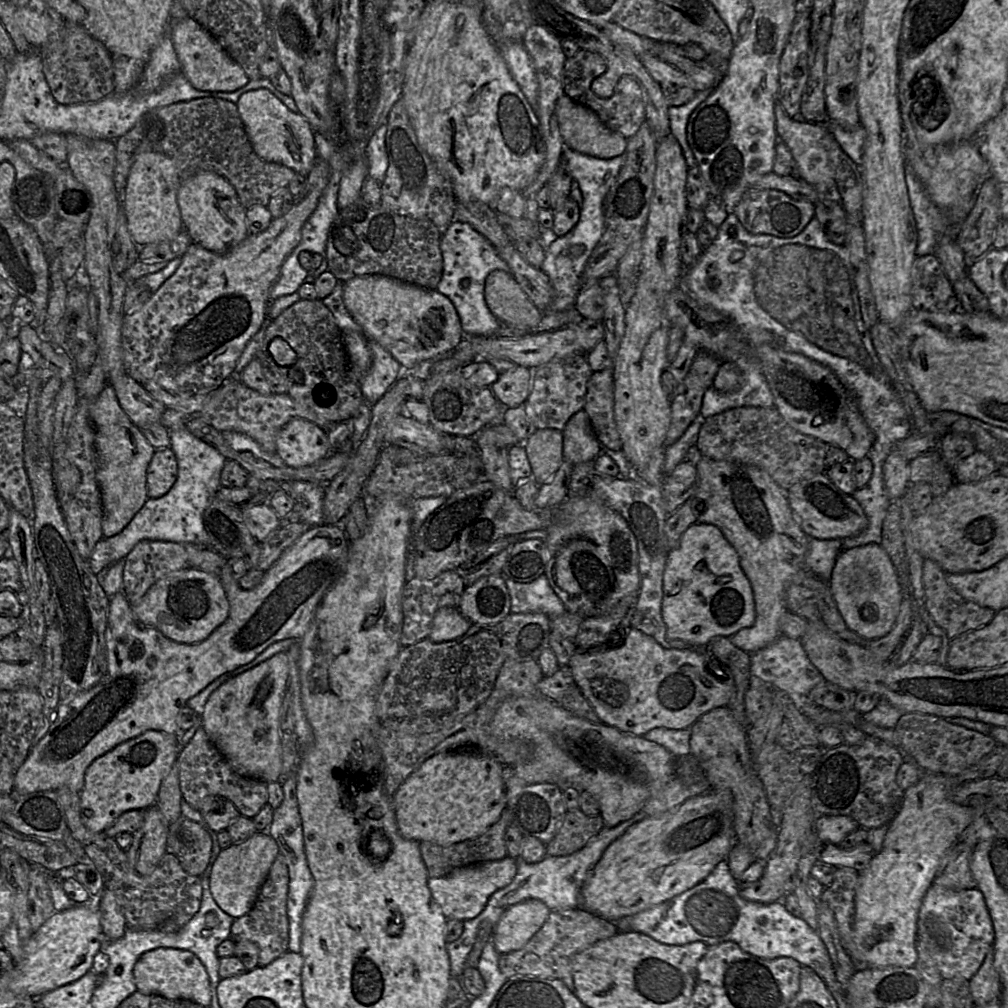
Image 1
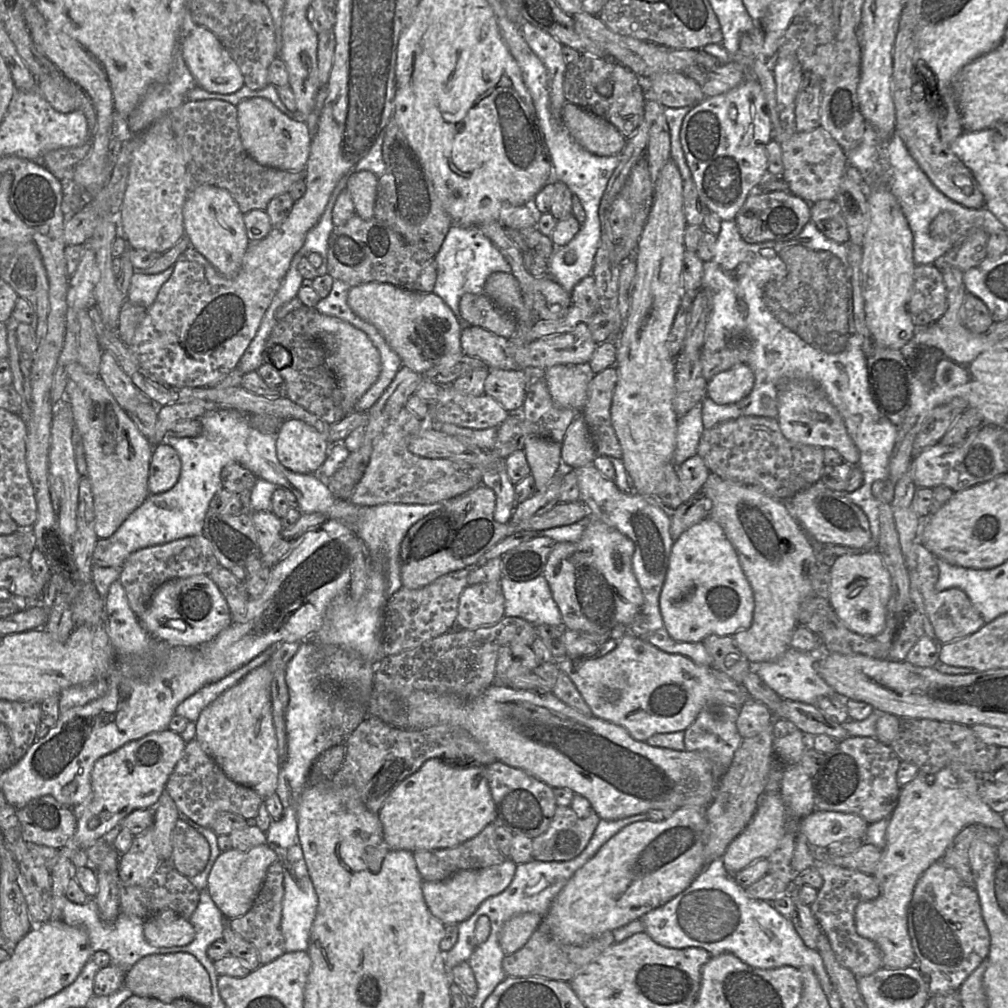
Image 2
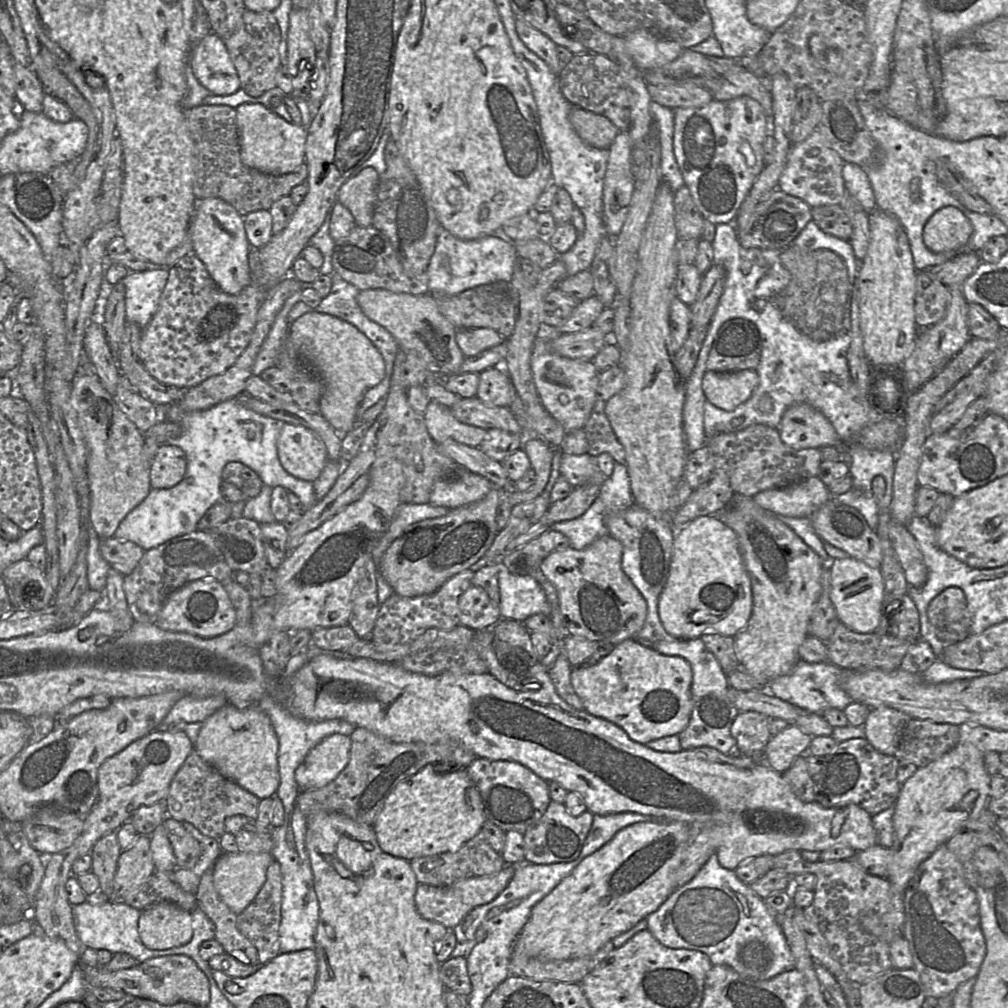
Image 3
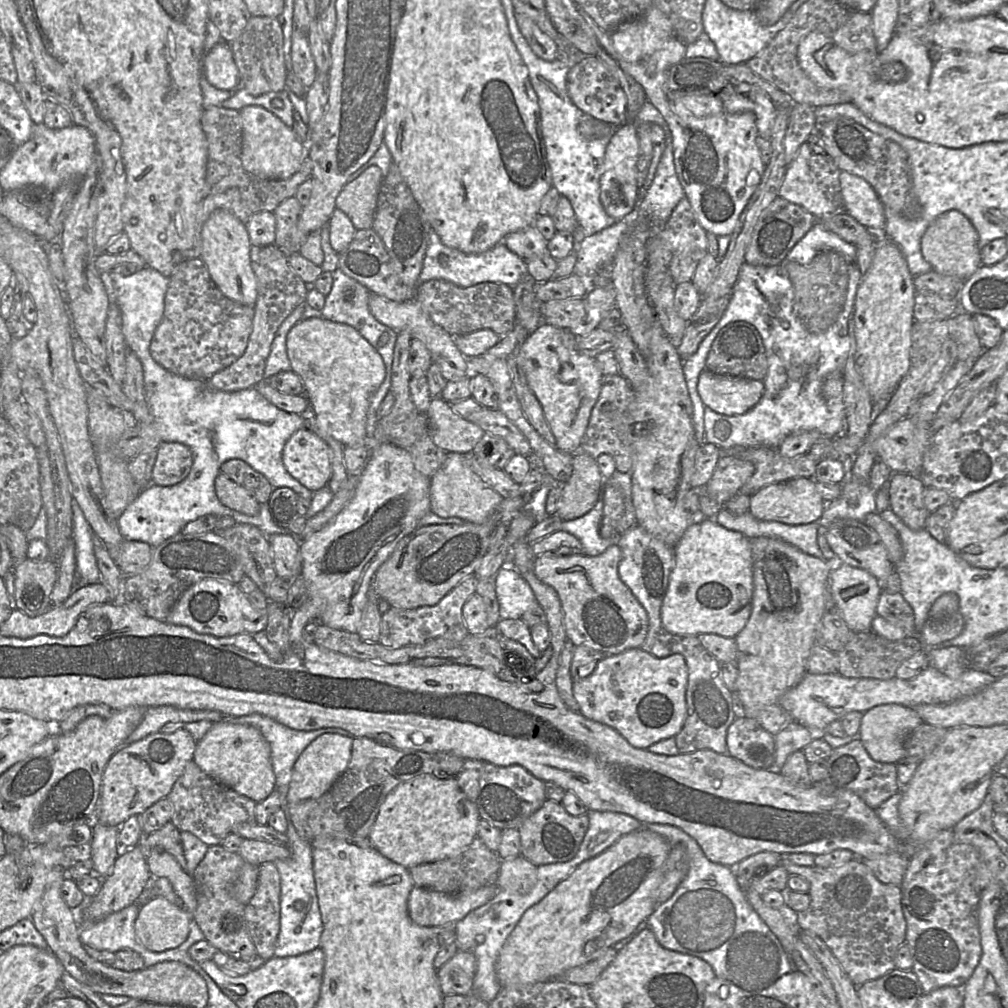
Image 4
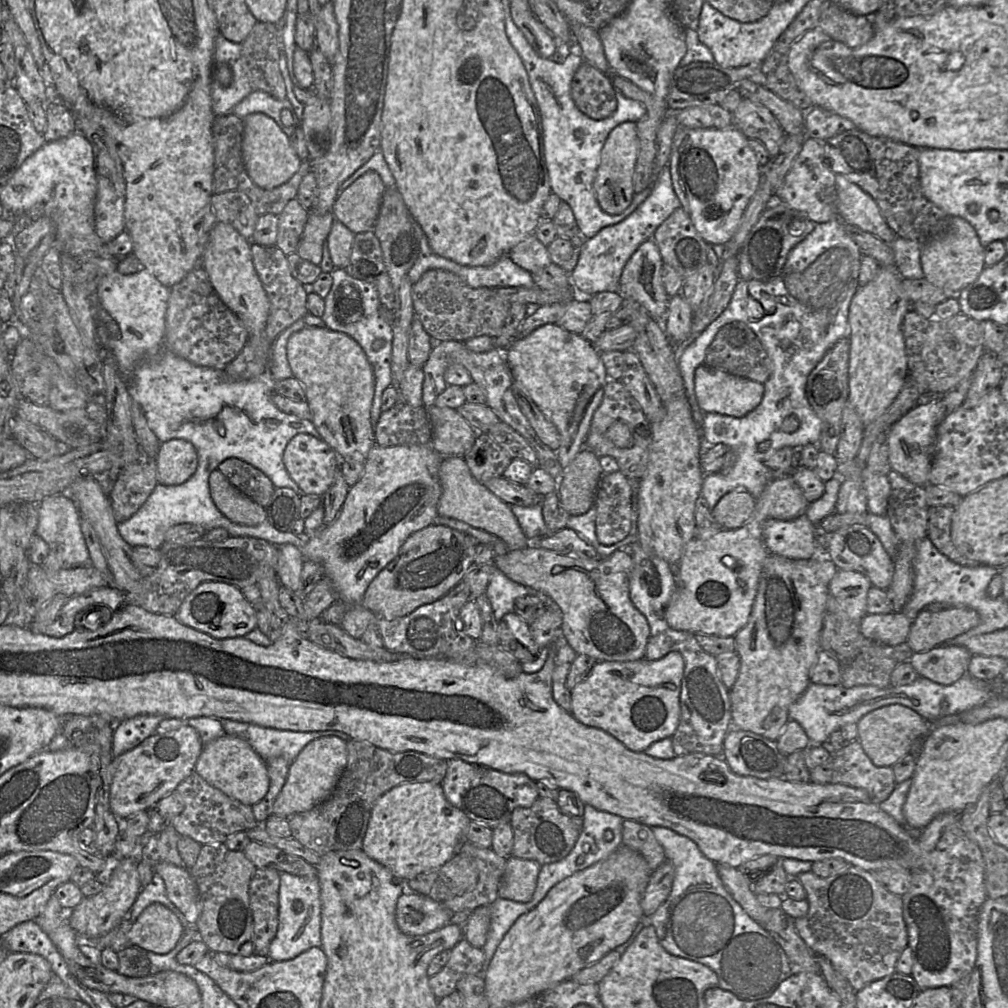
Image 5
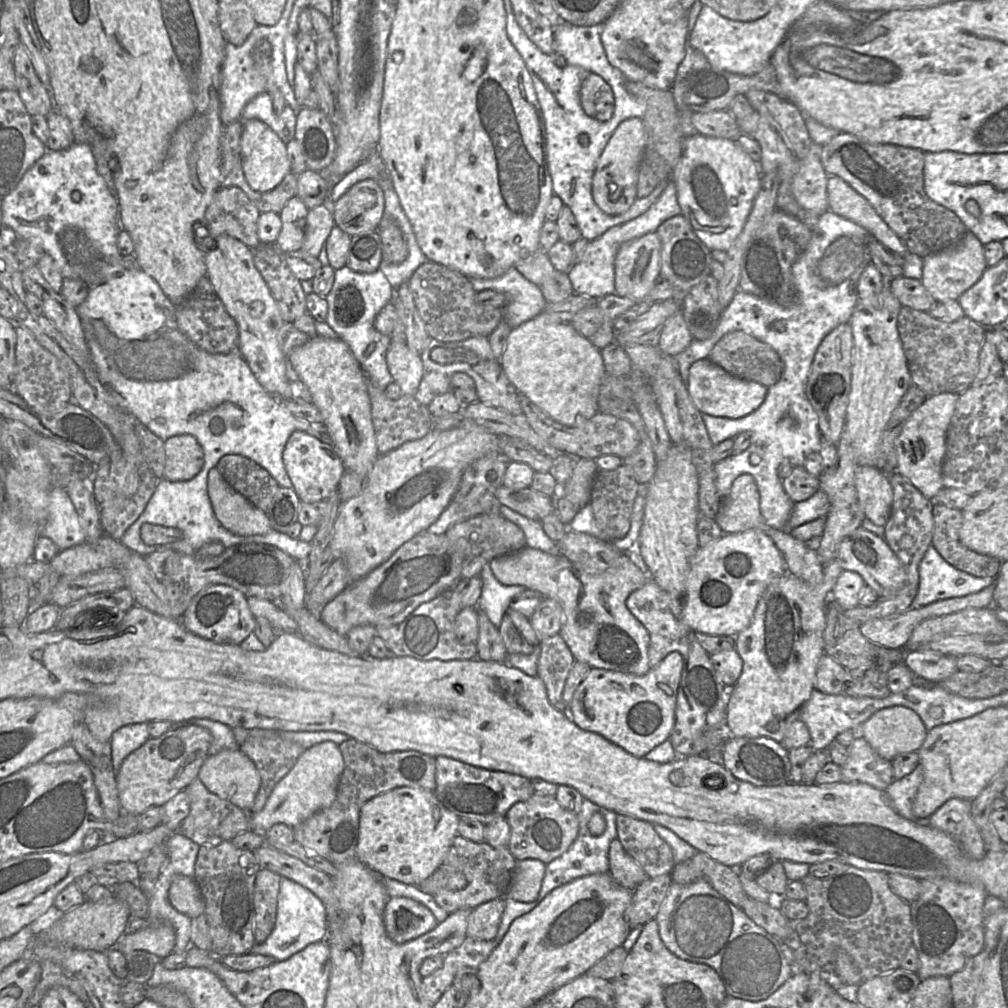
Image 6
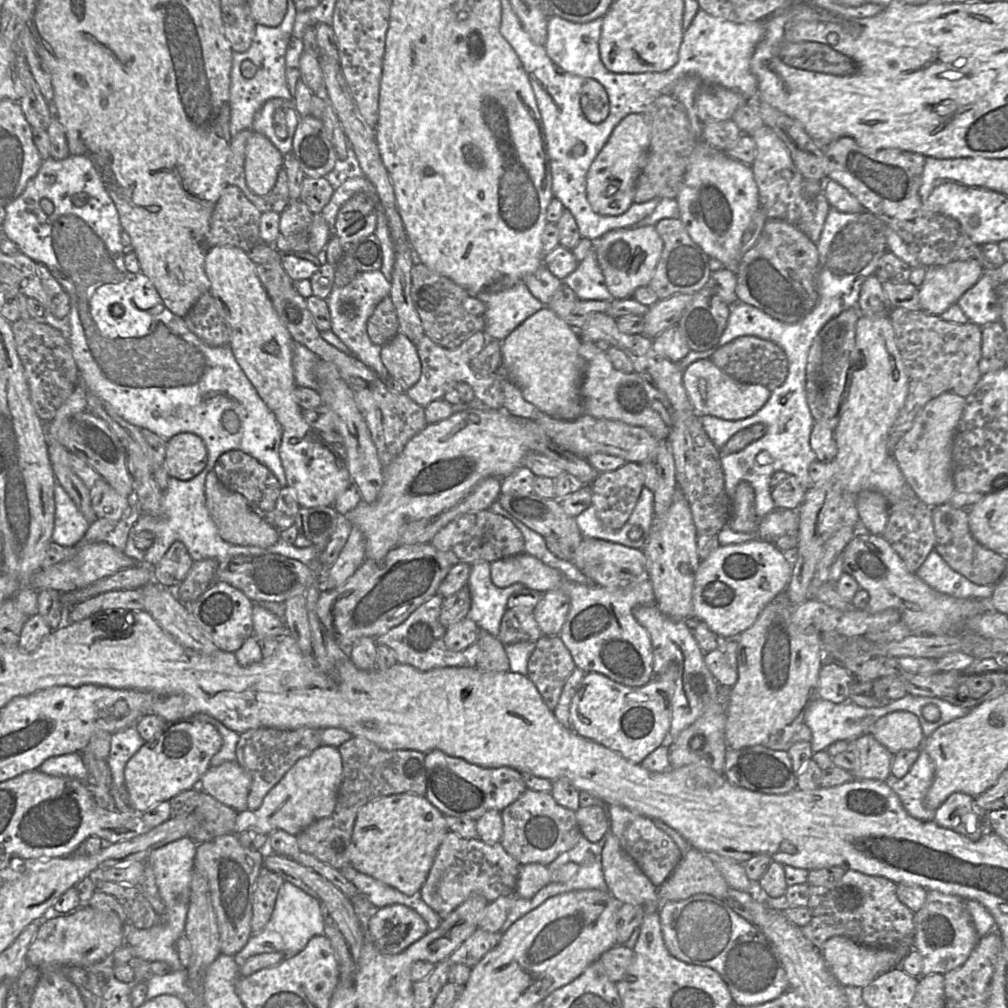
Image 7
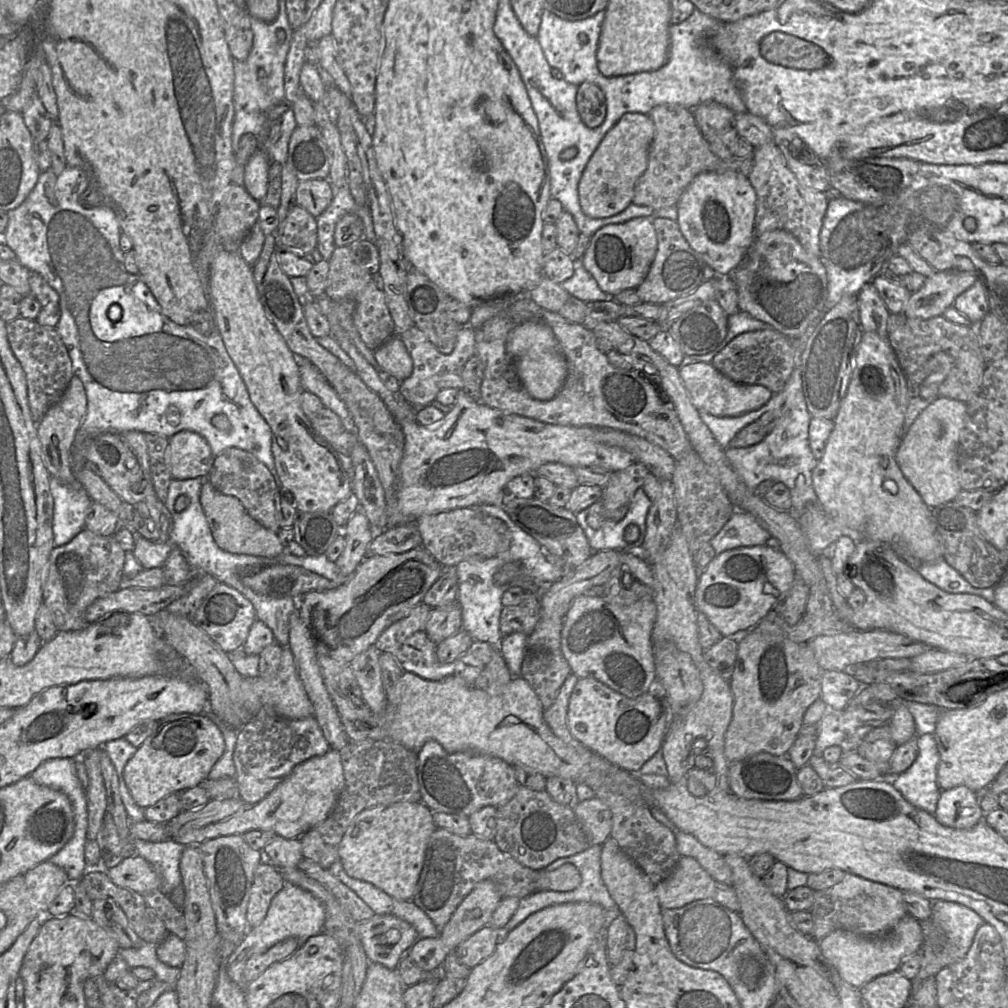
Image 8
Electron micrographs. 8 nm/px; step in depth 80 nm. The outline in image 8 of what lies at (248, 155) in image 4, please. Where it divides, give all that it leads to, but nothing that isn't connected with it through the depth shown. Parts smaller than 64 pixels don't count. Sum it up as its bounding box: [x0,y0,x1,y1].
[244,148,270,201]

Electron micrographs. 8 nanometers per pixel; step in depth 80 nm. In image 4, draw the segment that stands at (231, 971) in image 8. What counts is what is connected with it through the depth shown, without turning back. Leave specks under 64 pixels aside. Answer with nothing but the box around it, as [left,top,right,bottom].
[274,821,322,957]

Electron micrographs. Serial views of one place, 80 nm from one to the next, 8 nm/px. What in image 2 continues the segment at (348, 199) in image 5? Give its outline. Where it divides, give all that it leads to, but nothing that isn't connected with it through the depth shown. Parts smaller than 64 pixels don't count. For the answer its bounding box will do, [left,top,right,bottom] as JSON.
[345,171,378,220]

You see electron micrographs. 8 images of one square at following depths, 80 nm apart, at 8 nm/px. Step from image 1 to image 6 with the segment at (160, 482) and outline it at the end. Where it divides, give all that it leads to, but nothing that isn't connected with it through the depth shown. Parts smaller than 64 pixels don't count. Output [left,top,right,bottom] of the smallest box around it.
[164,434,204,481]

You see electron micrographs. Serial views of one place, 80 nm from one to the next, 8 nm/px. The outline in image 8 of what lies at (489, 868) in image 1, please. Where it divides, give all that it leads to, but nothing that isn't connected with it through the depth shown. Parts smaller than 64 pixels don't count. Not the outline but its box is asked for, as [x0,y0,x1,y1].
[357,914,419,969]

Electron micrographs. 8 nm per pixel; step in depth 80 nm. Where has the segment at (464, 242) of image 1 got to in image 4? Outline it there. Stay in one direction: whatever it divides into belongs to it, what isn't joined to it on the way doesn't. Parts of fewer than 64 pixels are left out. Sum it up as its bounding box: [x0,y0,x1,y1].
[418,230,529,288]

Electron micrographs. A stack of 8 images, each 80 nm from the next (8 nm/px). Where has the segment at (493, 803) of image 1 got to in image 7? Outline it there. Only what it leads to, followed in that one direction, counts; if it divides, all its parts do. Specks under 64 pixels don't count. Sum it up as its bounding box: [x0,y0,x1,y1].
[349,792,449,896]

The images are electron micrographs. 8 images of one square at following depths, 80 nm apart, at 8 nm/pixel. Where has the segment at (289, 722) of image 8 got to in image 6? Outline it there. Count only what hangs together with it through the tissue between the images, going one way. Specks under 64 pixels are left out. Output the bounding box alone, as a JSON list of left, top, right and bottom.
[239,729,305,813]

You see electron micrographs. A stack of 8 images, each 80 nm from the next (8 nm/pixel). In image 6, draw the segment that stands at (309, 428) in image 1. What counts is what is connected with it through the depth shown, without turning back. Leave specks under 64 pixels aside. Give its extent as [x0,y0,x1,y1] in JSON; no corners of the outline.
[282,431,346,503]

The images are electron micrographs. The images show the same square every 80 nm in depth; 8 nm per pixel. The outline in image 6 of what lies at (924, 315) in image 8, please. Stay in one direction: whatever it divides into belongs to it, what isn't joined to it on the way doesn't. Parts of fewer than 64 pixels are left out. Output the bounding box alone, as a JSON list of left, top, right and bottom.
[921,231,987,303]

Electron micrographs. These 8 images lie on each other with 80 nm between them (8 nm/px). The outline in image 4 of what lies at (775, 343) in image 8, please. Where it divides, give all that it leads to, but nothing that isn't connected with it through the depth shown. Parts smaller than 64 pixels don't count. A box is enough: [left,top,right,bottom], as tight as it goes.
[705,321,768,381]

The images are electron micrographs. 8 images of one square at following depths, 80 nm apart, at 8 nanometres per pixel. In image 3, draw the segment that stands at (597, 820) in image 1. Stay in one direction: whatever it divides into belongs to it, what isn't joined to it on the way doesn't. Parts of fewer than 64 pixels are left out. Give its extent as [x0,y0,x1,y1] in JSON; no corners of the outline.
[523,800,594,864]

